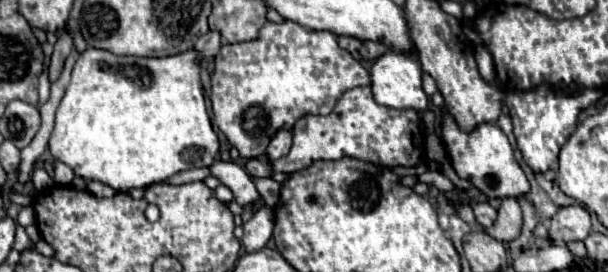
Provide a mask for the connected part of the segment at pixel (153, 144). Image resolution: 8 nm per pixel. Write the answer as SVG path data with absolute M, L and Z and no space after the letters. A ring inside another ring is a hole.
M86 48L80 54L80 58L72 70L70 86L68 86L68 90L66 90L66 94L64 94L58 110L56 110L56 126L52 130L48 150L52 152L52 156L56 160L70 166L76 176L80 176L84 180L98 180L98 182L114 188L116 192L128 192L132 188L146 188L146 186L152 186L156 182L168 180L176 172L200 168L200 166L210 166L218 156L218 136L212 130L210 116L206 110L204 88L200 82L200 66L196 64L196 52L188 50L188 52L182 52L176 56L166 56L166 58L136 58L136 56L116 56L108 50L98 50L98 48Z

